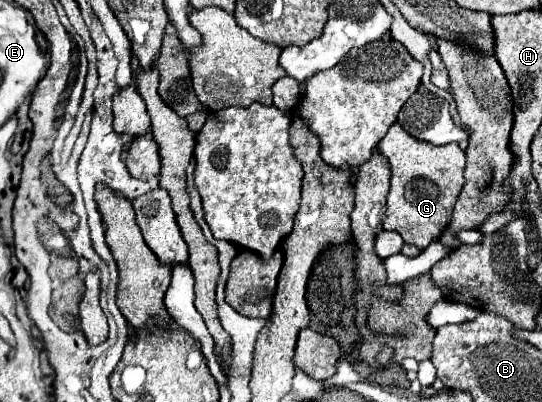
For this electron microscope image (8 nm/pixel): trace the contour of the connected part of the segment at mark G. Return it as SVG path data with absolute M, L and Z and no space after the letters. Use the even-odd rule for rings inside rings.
M400 124L390 126L388 134L380 142L380 152L384 152L392 166L390 194L382 226L384 230L398 232L404 242L416 244L420 250L424 250L450 224L454 204L464 186L464 152L456 142L444 146L420 142L400 128Z

